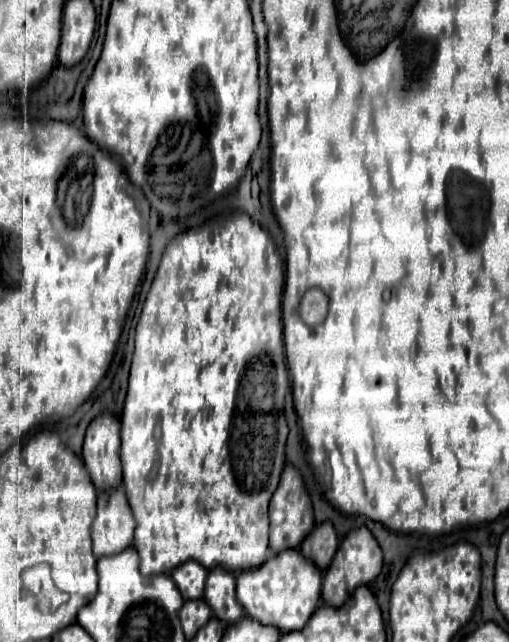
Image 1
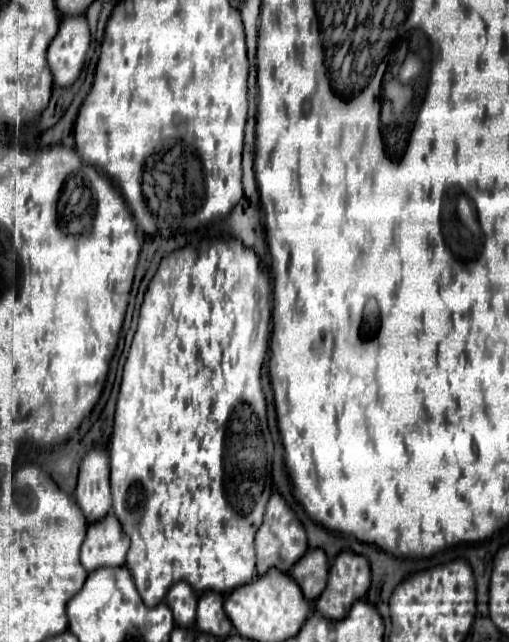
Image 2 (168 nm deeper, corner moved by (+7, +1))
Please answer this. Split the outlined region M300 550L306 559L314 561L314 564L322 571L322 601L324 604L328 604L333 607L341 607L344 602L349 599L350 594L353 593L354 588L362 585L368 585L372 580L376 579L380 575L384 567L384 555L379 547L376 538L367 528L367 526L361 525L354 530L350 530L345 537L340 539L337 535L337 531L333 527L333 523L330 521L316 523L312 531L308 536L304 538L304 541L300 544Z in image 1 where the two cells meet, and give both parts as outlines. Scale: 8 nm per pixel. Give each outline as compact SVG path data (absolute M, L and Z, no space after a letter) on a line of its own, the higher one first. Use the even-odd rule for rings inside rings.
M330 521L316 523L308 536L300 544L300 550L306 559L314 561L314 564L326 570L332 563L336 550L340 543L340 537Z
M361 525L350 530L340 539L332 563L329 563L329 567L322 571L322 601L333 607L343 606L354 588L370 584L380 575L383 567L384 555L369 528Z

